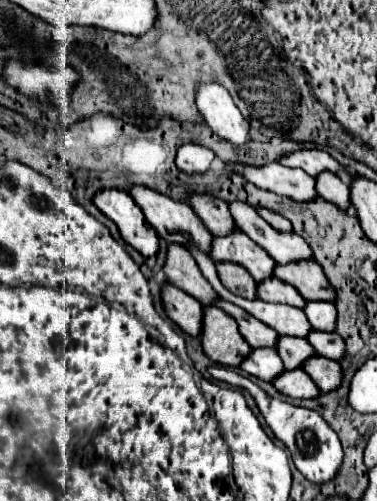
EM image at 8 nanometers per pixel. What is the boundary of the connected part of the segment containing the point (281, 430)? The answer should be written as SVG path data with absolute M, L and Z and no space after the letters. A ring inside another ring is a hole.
M211 366L209 368L209 374L215 380L219 380L219 382L225 382L225 384L231 384L235 388L247 390L255 398L255 402L257 402L261 414L265 416L269 428L273 430L275 438L279 438L289 448L297 470L309 482L313 482L313 484L325 484L325 482L331 482L337 476L337 470L341 468L341 462L343 462L343 448L341 448L339 436L333 432L333 428L315 410L307 410L307 408L301 408L301 406L293 406L289 402L275 400L275 398L267 396L257 384L253 384L249 378L237 374L233 368Z

